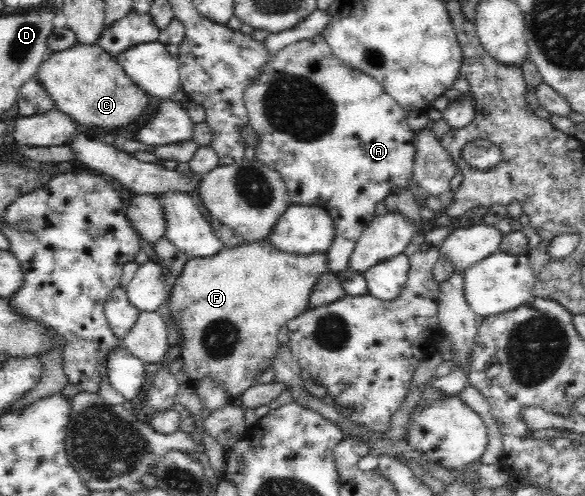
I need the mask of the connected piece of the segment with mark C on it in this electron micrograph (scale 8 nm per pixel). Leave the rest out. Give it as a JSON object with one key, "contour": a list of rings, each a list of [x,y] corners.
{"contour":[[[76,44],[61,52],[48,53],[35,78],[53,99],[54,108],[83,126],[121,128],[133,122],[149,106],[149,95],[133,83],[116,57],[101,47]]]}

